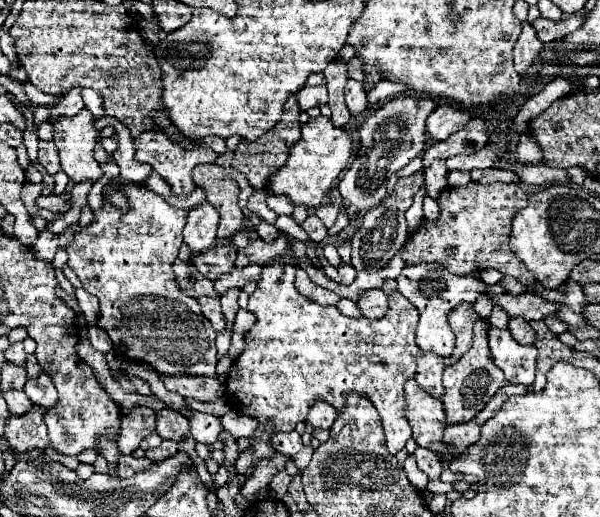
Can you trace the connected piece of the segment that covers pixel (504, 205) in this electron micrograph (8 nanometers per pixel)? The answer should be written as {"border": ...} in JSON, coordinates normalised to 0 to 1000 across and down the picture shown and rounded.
{"border":[[[783,350],[777,362],[743,362],[733,381],[733,420],[723,431],[703,431],[700,443],[677,470],[673,505],[727,505],[760,532],[783,532],[803,520],[830,520],[837,532],[867,540],[870,551],[890,547],[883,528],[863,493],[850,482],[853,424],[867,400],[877,400],[880,381],[860,354],[820,354],[800,358]]]}

